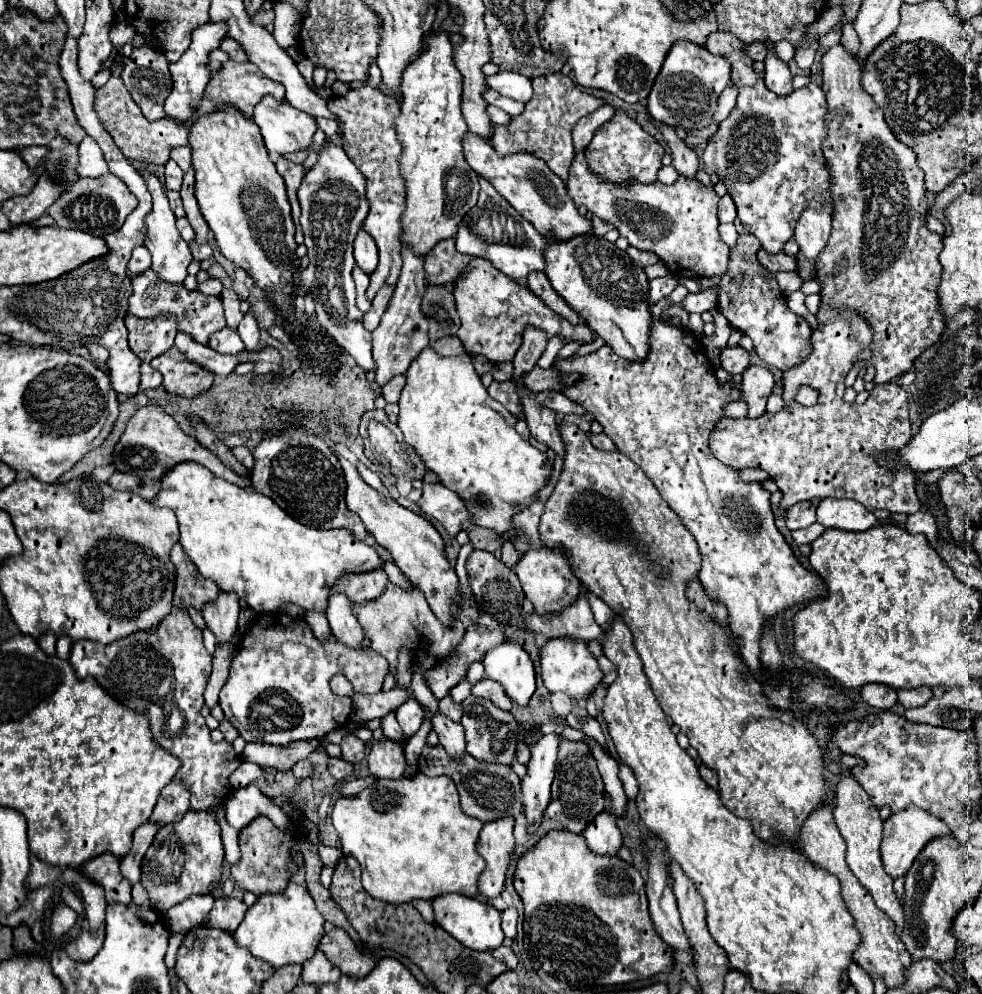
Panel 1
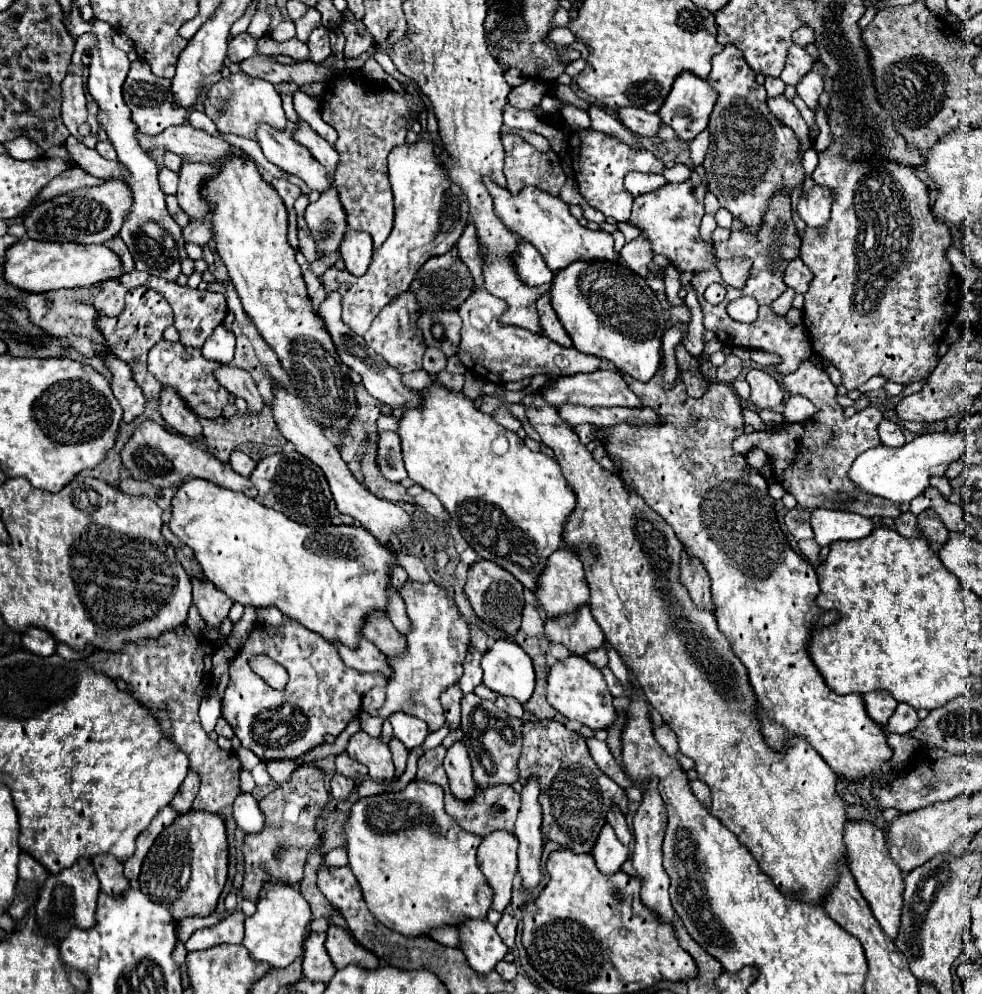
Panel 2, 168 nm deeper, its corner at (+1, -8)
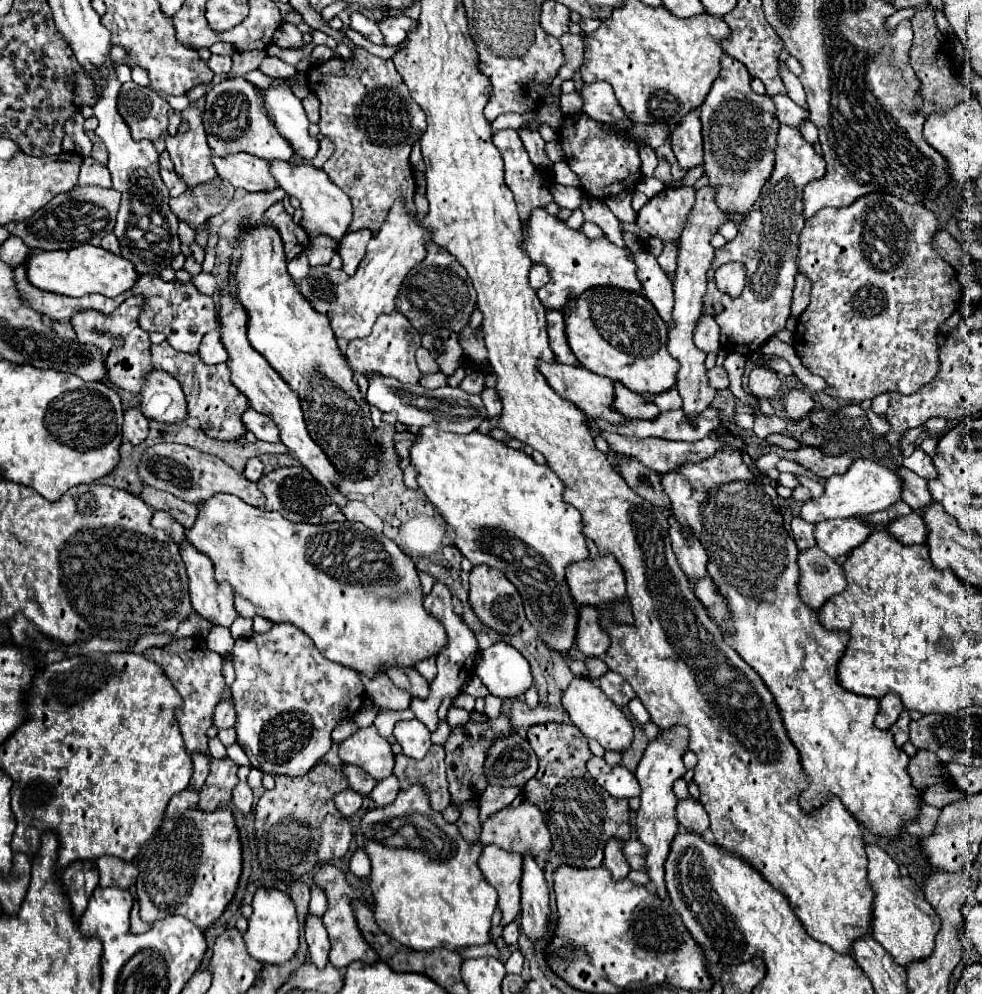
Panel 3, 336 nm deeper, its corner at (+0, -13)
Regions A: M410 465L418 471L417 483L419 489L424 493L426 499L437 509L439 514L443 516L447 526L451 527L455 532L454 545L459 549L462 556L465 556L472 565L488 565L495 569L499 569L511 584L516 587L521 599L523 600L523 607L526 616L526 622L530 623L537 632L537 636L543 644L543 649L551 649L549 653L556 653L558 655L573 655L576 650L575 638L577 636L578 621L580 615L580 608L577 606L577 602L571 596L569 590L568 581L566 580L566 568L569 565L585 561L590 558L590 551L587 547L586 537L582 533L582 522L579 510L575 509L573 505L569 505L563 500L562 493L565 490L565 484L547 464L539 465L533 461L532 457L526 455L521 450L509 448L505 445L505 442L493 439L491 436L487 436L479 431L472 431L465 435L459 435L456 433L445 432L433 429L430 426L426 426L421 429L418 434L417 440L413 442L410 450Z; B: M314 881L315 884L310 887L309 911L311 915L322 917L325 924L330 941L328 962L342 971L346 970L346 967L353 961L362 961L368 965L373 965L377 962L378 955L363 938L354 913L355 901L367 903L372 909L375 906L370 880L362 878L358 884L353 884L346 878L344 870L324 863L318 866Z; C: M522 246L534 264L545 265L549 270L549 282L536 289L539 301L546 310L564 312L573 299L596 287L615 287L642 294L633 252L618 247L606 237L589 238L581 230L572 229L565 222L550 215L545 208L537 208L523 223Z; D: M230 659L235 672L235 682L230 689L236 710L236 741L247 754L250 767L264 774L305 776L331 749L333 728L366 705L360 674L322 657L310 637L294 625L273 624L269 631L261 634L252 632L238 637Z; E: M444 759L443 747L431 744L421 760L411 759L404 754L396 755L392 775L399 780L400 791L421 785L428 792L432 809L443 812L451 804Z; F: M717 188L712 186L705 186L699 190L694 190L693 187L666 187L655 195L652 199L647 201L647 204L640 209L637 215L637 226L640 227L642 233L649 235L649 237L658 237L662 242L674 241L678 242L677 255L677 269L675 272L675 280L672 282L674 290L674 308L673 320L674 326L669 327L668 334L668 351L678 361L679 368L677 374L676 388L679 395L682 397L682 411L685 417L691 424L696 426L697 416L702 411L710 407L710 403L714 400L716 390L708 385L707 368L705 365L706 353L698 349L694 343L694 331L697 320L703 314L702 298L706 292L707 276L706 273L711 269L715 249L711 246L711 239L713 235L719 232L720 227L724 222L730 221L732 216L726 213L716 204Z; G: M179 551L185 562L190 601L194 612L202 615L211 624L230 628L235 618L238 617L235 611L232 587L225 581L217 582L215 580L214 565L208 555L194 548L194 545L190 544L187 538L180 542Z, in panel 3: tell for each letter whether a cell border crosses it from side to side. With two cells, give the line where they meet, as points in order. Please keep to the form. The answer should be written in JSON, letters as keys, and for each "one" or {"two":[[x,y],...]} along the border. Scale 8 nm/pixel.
{"A":"one","B":{"two":[[315,883],[325,894],[327,901],[327,908],[322,917]]},"C":"one","D":"one","E":"one","F":{"two":[[696,190],[694,202],[687,215],[686,223],[680,232],[678,241]]},"G":"one"}

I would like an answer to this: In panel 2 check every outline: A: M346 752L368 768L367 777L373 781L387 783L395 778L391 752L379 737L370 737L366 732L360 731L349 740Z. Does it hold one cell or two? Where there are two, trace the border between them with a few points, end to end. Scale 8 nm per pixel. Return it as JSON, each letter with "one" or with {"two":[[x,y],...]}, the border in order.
{"A":"one"}

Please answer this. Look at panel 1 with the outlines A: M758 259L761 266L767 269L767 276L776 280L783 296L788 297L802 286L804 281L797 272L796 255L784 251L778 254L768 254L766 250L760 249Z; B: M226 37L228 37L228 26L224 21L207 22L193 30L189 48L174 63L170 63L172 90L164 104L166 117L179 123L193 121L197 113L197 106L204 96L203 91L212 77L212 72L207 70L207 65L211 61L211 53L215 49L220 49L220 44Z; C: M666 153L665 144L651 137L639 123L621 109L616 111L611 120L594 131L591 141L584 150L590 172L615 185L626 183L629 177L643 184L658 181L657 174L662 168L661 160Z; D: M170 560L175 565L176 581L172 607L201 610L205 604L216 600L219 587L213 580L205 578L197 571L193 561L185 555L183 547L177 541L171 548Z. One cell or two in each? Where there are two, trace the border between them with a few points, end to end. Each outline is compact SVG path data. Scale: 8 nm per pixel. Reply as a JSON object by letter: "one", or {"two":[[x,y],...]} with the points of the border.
{"A":{"two":[[796,270],[782,269],[768,271]]},"B":"one","C":"one","D":"one"}

